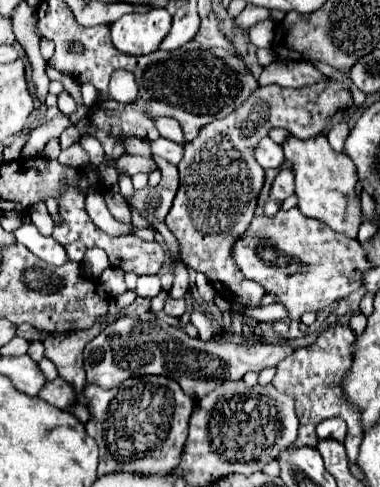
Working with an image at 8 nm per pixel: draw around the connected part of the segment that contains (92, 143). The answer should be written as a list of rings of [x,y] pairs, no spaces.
[[[92,136],[81,137],[80,146],[87,152],[92,165],[100,165],[106,161],[104,149],[97,138]]]

